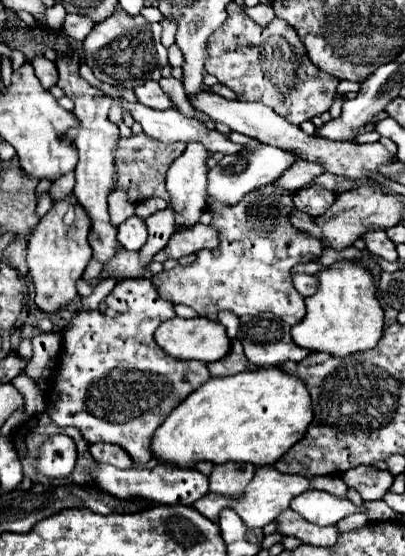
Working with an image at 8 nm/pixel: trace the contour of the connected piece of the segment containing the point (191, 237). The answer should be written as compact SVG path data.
M197 223L193 229L183 229L177 231L165 249L161 249L155 255L155 261L167 261L167 259L181 259L185 255L197 253L199 249L215 249L219 247L219 237L217 237L217 229L211 225L203 225Z

